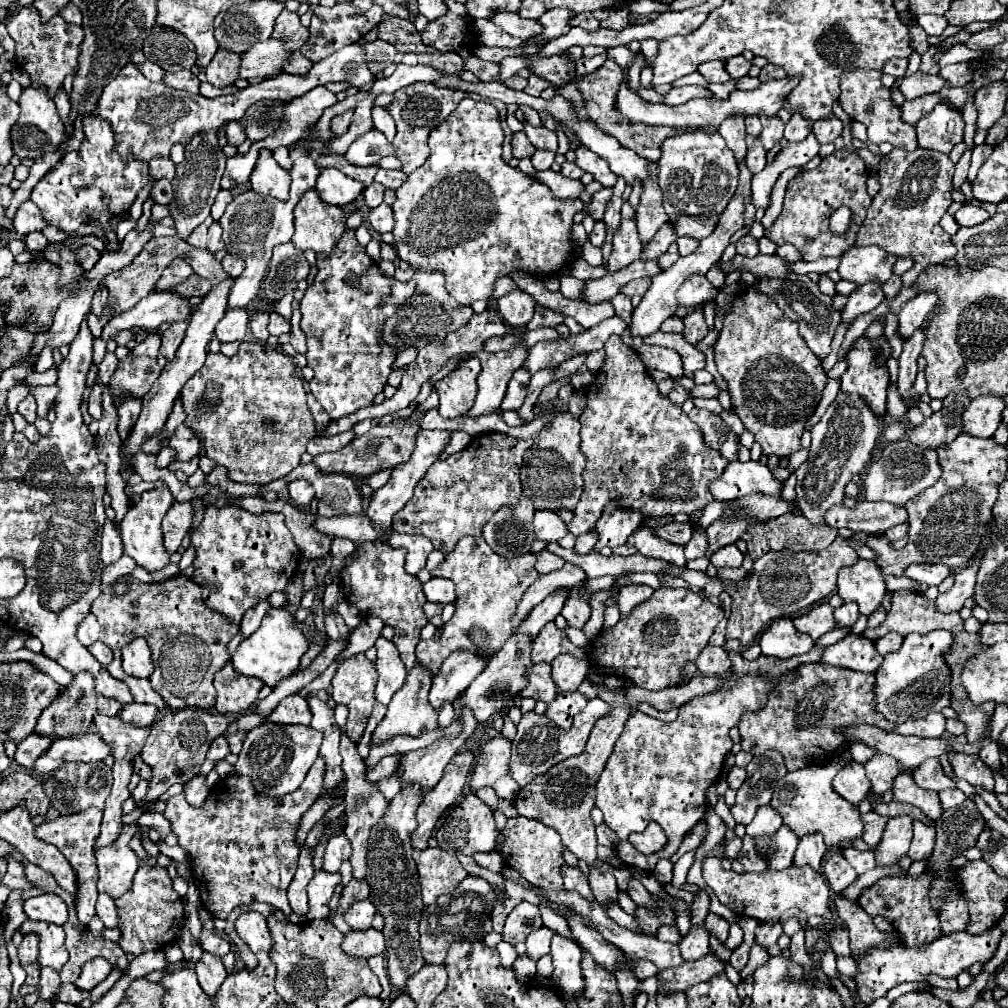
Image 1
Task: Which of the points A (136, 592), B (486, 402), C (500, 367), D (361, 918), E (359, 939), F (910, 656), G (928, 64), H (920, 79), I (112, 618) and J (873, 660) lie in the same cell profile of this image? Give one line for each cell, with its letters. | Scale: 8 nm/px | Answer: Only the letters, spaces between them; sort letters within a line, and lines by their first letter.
A I
B C
D
E
F
G
H
J

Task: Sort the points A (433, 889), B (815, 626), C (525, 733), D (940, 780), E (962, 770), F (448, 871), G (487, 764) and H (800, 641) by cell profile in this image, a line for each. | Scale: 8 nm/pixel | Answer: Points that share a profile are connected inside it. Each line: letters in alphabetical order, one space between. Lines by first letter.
A F
B
C
D
E
G
H

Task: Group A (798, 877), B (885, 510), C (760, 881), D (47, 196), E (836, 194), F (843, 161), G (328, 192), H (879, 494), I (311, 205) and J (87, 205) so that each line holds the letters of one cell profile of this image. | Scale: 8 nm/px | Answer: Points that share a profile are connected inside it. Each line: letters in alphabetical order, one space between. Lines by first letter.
A C
B
D J
E F
G
H
I

